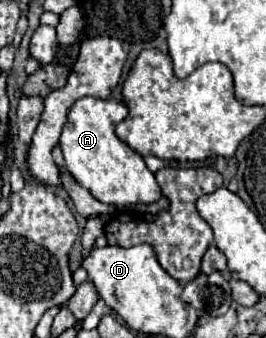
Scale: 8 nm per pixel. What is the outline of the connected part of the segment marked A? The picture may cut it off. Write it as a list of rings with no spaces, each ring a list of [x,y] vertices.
[[[83,97],[71,107],[59,139],[69,173],[101,203],[111,203],[115,207],[153,203],[161,197],[155,175],[147,169],[143,157],[115,135],[117,123],[125,117],[127,105],[121,101]]]

